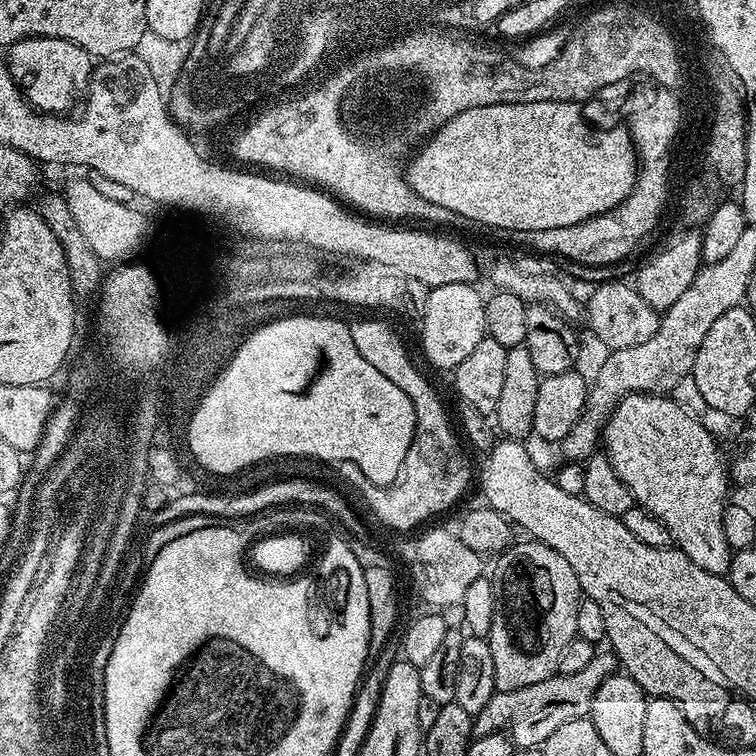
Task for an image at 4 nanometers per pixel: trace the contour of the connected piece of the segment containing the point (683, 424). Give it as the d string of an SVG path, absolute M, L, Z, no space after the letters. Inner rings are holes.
M632 393L626 395L612 409L611 415L608 417L607 423L604 425L602 433L602 444L606 446L606 455L614 466L614 470L618 474L618 478L622 478L622 482L632 491L632 499L639 507L645 508L650 514L654 514L664 523L666 530L670 530L672 535L672 543L680 551L686 554L686 558L690 558L690 562L694 562L694 566L702 566L702 570L706 570L710 574L718 574L727 577L730 570L730 562L732 561L732 553L734 549L726 542L726 530L724 529L724 509L726 507L726 499L724 495L728 492L728 484L730 485L730 472L726 467L726 460L720 457L720 448L716 444L713 436L708 432L707 428L697 417L685 411L683 407L678 405L672 397L659 393Z

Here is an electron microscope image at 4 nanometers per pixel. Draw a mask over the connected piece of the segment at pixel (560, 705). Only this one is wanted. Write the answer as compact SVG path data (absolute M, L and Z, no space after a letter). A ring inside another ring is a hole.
M611 650L597 651L594 658L582 670L574 674L557 674L534 686L522 686L522 690L495 692L474 717L474 732L477 737L495 732L506 733L517 749L540 748L554 730L566 726L566 722L585 719L592 711L594 694L608 676L618 672L618 661Z

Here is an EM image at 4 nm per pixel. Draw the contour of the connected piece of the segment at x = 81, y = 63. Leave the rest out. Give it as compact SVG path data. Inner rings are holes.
M26 36L17 44L7 49L6 57L8 73L14 78L14 82L24 93L28 103L41 114L68 114L73 111L76 99L83 97L88 91L88 82L92 79L94 67L93 57L89 56L82 46L74 42L66 42L62 38L50 38L49 36Z

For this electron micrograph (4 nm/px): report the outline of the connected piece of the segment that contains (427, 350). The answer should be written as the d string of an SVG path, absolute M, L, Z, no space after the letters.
M443 284L431 289L419 328L424 356L434 367L456 369L458 362L463 362L474 351L474 346L482 342L486 334L485 301L485 297L480 297L479 290L472 284Z

